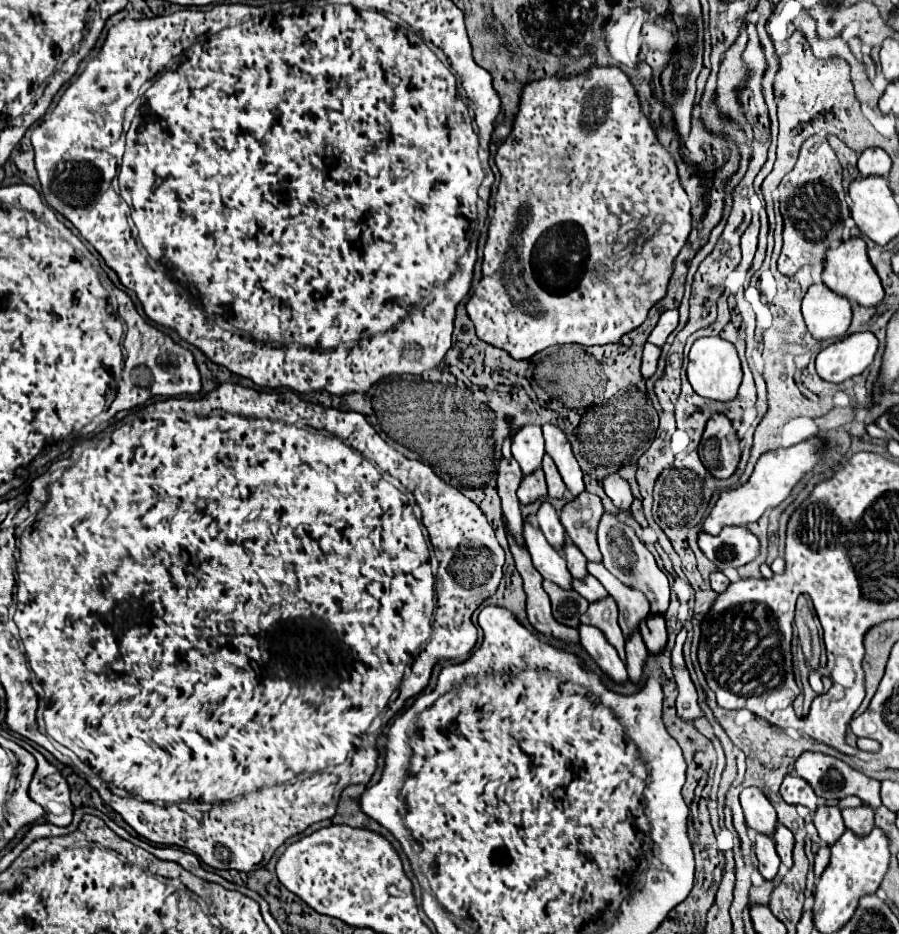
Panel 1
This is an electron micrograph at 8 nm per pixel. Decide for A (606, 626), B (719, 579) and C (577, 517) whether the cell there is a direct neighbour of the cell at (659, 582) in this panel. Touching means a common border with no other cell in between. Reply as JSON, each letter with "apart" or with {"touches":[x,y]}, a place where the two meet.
{"A":"apart","B":"apart","C":{"touches":[596,538]}}

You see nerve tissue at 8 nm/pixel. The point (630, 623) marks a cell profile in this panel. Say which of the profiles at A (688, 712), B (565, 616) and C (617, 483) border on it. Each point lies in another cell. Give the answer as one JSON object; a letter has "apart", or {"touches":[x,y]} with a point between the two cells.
{"A":"apart","B":"apart","C":"apart"}

